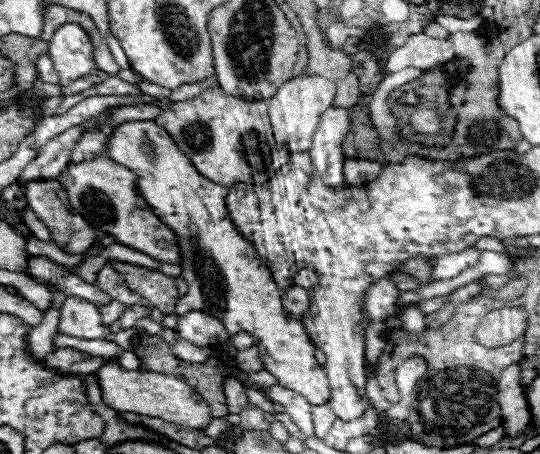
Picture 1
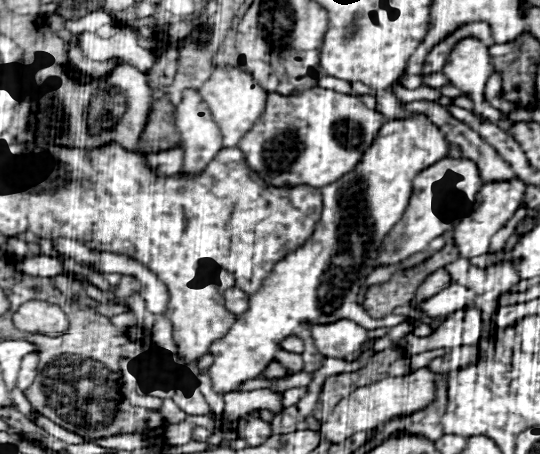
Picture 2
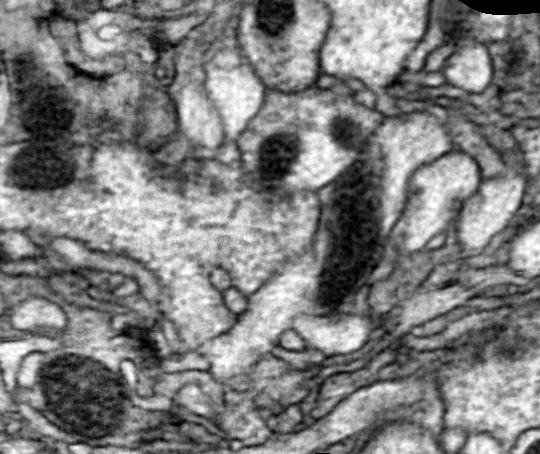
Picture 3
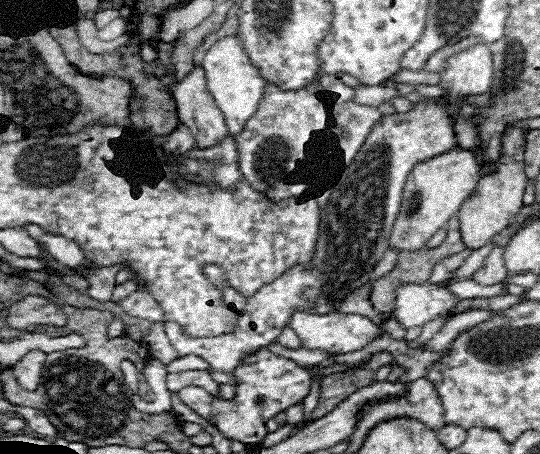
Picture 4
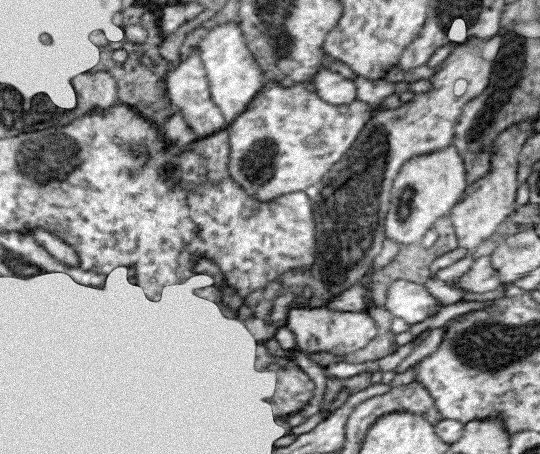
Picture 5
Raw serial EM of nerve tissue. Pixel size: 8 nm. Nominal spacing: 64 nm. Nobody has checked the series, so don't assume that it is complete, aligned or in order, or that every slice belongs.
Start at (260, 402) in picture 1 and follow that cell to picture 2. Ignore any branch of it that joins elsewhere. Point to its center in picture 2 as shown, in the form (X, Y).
(290, 398)

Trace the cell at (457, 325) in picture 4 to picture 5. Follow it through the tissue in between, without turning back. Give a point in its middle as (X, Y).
(430, 345)

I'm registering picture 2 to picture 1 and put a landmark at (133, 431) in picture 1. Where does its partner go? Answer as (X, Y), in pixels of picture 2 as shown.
(408, 435)

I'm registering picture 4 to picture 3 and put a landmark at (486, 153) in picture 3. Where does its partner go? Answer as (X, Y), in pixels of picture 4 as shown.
(486, 153)

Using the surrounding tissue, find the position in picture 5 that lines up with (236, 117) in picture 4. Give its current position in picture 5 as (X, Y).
(231, 114)

